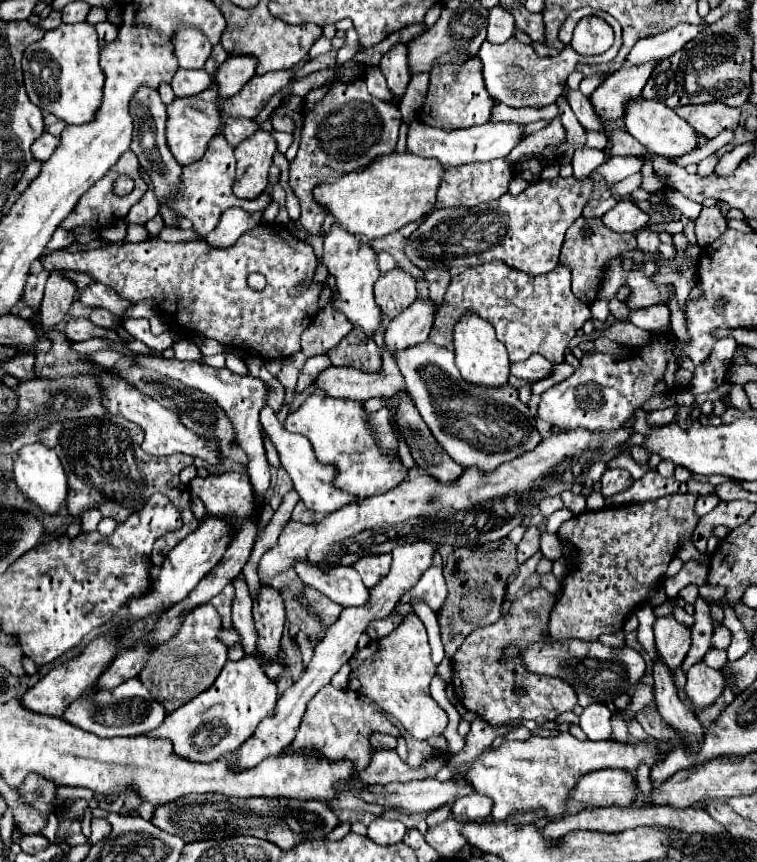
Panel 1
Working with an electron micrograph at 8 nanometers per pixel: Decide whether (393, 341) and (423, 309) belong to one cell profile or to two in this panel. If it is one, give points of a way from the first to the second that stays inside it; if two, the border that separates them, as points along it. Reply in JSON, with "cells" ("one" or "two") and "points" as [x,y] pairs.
{"cells":"one","points":[[399,331]]}

